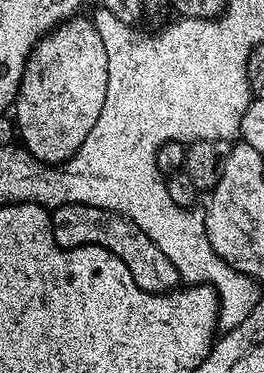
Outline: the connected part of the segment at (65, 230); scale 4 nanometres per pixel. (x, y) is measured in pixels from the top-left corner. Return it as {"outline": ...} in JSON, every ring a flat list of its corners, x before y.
{"outline":[[66,204,51,212,51,229,61,248,96,244,117,254,117,258,125,262,129,274,133,274,133,282,137,282,141,290,170,292,180,287,181,281,173,262,169,262,169,258,165,258,165,254,157,250,154,242,137,225,131,224,123,216,118,216,116,212,97,206]]}

